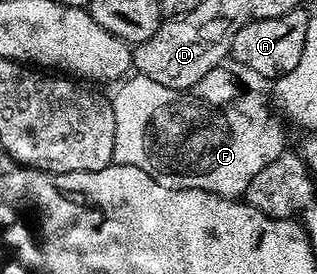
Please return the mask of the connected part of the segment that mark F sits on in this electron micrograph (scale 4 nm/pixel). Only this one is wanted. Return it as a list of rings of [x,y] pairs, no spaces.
[[[221,67],[210,71],[189,89],[162,87],[162,83],[139,75],[121,80],[120,90],[110,97],[114,107],[113,162],[146,171],[162,187],[201,189],[229,199],[243,195],[246,187],[250,187],[250,179],[285,153],[286,145],[284,133],[276,122],[277,114],[268,110],[267,103],[258,94],[243,89],[226,70]]]

